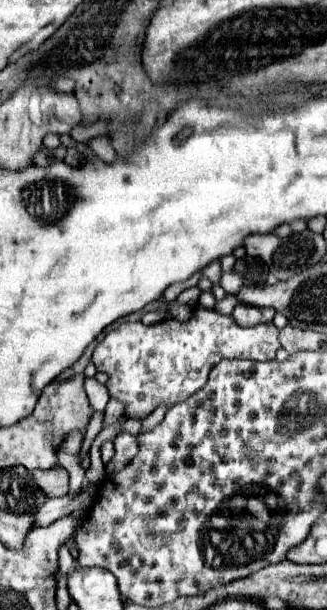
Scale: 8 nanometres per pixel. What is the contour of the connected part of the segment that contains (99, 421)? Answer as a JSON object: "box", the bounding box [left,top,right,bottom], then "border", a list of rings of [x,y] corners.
{"box":[80,413,104,459],"border":[[[95,413],[86,430],[85,437],[81,446],[80,450],[80,457],[83,459],[86,455],[89,454],[90,447],[92,442],[94,441],[95,437],[98,435],[98,433],[103,428],[103,419],[104,419],[104,413]]]}

